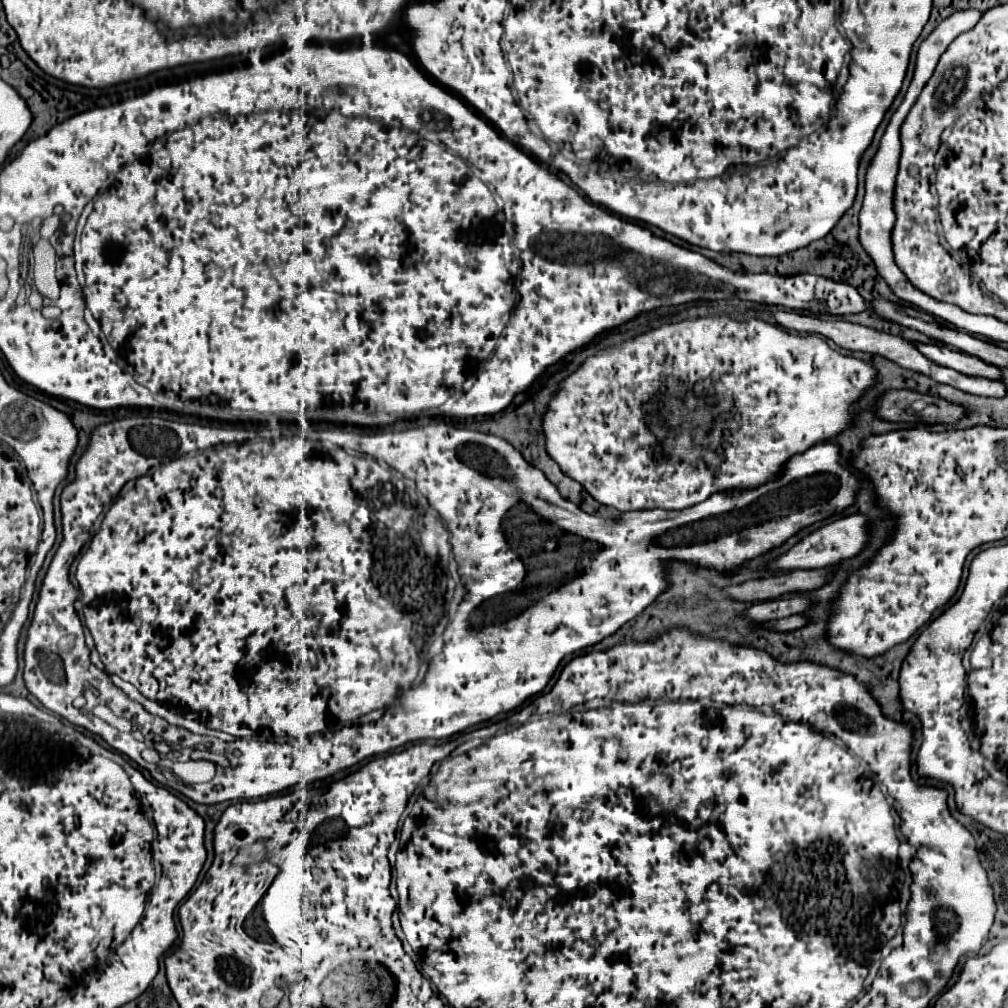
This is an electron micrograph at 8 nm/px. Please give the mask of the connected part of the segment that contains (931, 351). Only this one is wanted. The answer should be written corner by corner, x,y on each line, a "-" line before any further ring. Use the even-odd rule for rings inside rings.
916,344
916,346
924,356
938,362
940,366
948,366
948,368
958,370
962,374
980,376
980,378
994,378
994,380
1002,382
1002,372
996,366
986,364
980,358
974,358
974,356
970,356
966,352
950,350
946,346
932,346
932,344

